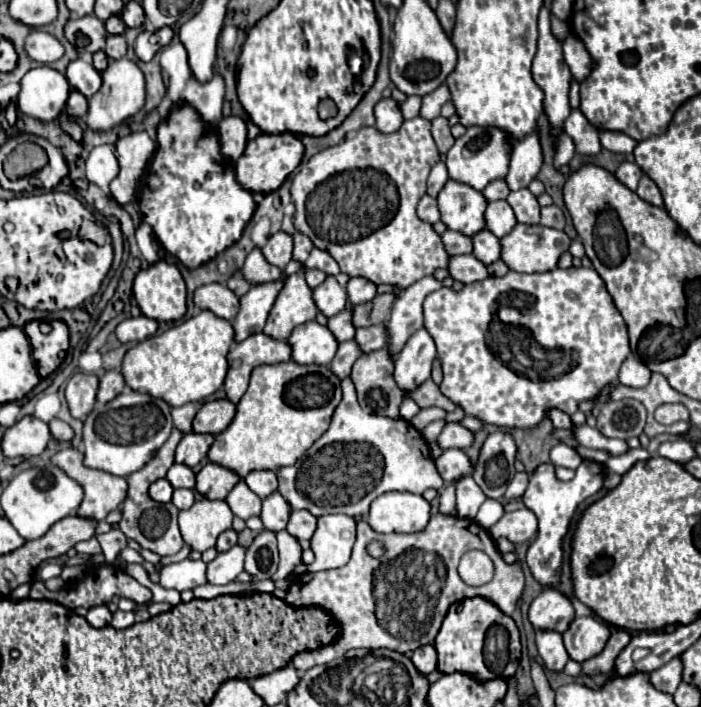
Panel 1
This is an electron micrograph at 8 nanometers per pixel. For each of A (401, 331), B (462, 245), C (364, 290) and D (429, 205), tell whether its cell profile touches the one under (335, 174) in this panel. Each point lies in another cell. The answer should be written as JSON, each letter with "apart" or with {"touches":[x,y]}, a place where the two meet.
{"A":{"touches":[415,282]},"B":{"touches":[444,246]},"C":{"touches":[364,278]},"D":{"touches":[418,215]}}

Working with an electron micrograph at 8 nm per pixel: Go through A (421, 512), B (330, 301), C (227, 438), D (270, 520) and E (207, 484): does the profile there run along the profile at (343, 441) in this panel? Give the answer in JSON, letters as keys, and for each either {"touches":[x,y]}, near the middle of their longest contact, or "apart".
{"A":{"touches":[387,492]},"B":"apart","C":{"touches":[321,434]},"D":{"touches":[284,499]},"E":"apart"}

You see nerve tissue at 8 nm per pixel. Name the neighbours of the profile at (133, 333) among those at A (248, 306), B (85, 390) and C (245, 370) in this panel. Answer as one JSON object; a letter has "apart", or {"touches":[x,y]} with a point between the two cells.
{"A":"apart","B":"apart","C":"apart"}

